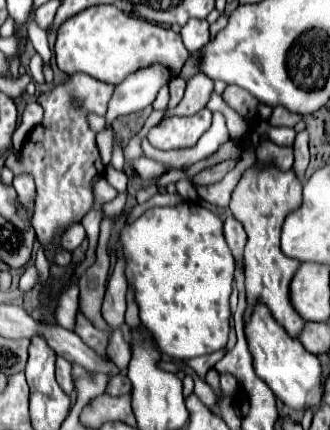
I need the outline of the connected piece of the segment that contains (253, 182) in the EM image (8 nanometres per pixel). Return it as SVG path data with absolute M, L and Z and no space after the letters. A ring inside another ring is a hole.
M253 165L239 181L231 195L229 209L233 215L243 223L247 231L247 245L245 245L245 285L247 285L247 309L245 319L253 313L255 305L265 305L273 319L297 339L297 331L305 325L305 319L297 315L291 299L289 299L289 283L297 273L295 259L289 259L279 249L279 233L285 217L301 205L301 183L293 171L279 171L277 167Z

